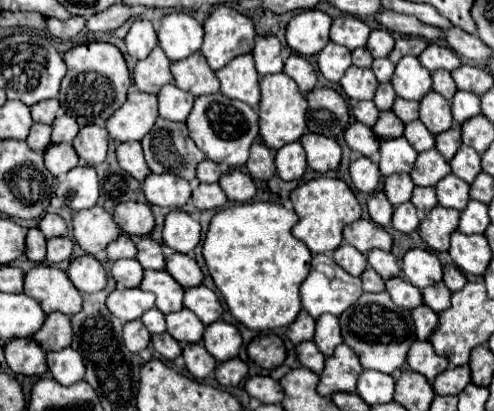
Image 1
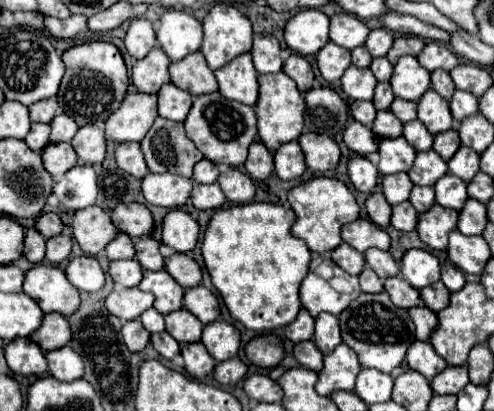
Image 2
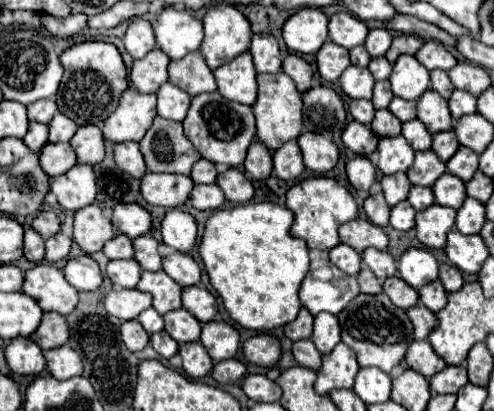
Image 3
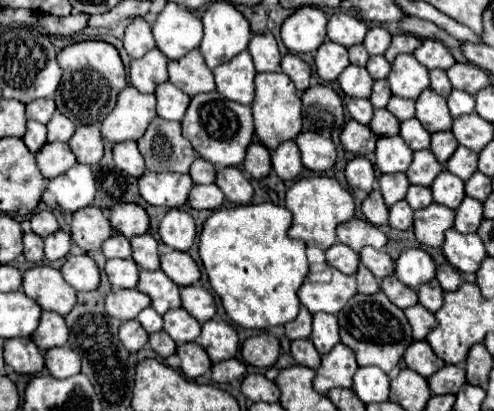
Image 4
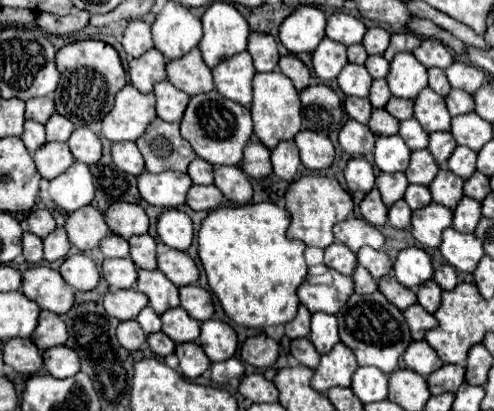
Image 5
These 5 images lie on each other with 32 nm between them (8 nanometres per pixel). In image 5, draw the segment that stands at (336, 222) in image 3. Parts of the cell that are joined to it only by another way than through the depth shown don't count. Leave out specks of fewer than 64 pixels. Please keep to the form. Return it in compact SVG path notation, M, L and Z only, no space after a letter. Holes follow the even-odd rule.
M314 174L302 176L288 186L284 198L286 198L286 210L290 212L292 218L286 238L302 240L306 246L316 246L316 248L330 246L334 242L332 226L336 222L346 220L354 210L354 202L350 194L338 184L338 180L328 176L314 176Z

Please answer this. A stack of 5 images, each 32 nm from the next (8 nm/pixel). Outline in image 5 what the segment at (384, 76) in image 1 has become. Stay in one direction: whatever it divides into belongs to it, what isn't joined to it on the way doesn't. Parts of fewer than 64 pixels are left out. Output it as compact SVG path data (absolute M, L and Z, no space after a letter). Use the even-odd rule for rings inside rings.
M380 54L368 56L368 60L366 60L366 68L368 68L368 72L370 72L372 78L384 78L384 76L388 74L388 66L390 66L390 64L388 64L386 58L380 56Z

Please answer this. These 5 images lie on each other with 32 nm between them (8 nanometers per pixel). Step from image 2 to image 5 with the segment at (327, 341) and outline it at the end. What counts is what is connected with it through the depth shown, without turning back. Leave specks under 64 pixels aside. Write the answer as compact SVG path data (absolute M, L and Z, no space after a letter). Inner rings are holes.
M314 312L308 340L314 344L318 354L326 354L328 350L332 350L332 346L340 342L336 316L326 314L326 312Z

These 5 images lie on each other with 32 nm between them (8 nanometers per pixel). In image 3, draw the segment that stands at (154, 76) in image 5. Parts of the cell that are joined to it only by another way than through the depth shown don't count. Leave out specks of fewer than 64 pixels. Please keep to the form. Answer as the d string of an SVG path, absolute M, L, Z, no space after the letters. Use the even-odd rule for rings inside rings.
M154 48L150 50L144 58L140 60L134 60L132 64L132 70L130 70L130 82L132 86L138 90L138 92L156 92L160 88L160 84L164 84L168 80L168 62L170 58Z

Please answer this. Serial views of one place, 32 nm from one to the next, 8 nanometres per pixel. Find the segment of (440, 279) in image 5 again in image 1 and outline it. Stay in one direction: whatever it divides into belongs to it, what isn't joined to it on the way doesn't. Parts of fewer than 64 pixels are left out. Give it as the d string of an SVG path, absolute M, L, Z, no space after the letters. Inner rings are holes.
M444 266L444 284L452 290L452 292L458 292L458 290L462 290L464 288L464 284L466 284L466 276L464 276L464 272L460 272L460 268L456 268L456 266Z

